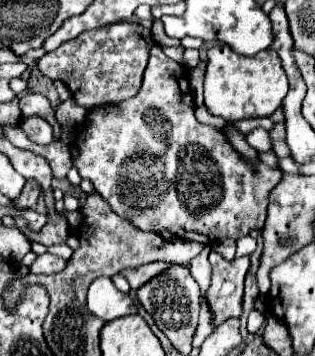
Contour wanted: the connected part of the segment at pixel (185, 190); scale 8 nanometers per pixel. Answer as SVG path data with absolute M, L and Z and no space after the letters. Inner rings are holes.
M158 44L150 50L138 96L120 108L100 108L88 116L90 126L76 130L80 152L74 164L118 216L132 220L138 228L156 232L168 228L200 244L212 244L224 236L238 240L264 226L268 194L282 180L282 172L262 160L256 172L230 146L222 130L196 120L188 70L170 60Z

